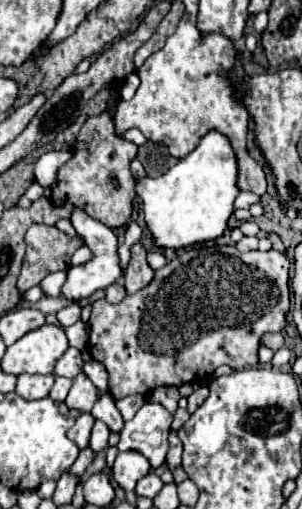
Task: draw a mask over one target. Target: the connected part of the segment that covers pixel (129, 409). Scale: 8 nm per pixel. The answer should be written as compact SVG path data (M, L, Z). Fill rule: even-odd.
M136 394L136 396L127 396L126 398L118 400L116 404L121 415L124 416L124 420L130 420L144 402L146 402L146 398L142 394Z

